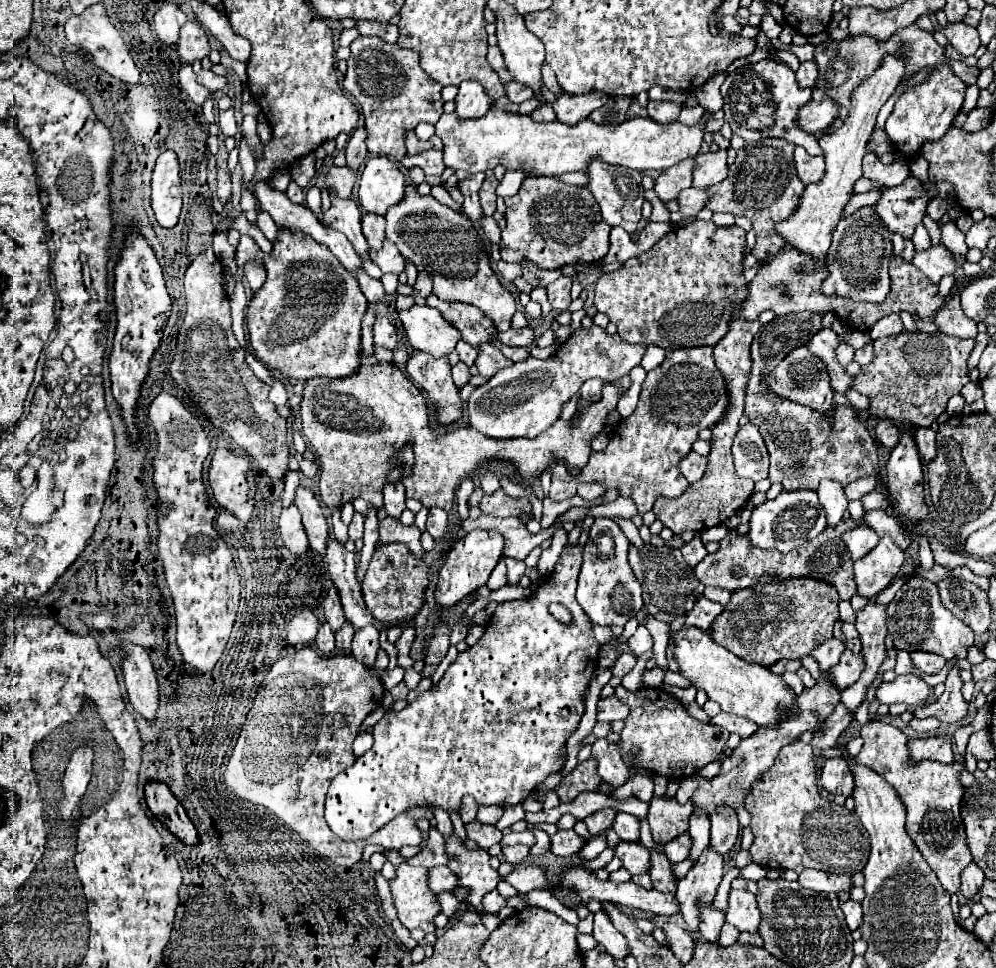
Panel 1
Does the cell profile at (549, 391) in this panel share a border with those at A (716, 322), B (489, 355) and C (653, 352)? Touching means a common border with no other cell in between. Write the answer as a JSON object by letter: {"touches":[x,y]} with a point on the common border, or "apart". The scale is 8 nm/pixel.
{"A":{"touches":[630,342]},"B":{"touches":[500,369]},"C":{"touches":[643,355]}}

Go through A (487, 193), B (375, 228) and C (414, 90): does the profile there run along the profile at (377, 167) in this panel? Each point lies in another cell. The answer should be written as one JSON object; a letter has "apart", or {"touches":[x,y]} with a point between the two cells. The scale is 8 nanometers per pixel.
{"A":"apart","B":{"touches":[373,213]},"C":{"touches":[387,157]}}

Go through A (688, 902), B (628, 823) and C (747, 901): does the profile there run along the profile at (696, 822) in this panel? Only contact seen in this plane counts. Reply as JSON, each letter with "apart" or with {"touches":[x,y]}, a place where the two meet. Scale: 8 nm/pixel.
{"A":{"touches":[700,854]},"B":"apart","C":"apart"}

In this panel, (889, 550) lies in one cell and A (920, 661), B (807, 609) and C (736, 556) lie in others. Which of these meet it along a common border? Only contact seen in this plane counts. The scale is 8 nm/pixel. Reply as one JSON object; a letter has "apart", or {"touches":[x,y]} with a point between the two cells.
{"A":"apart","B":"apart","C":{"touches":[853,576]}}

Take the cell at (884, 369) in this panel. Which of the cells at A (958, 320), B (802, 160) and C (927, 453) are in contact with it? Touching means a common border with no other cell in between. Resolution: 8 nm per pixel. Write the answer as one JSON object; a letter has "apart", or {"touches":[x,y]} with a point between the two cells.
{"A":{"touches":[954,336]},"B":"apart","C":{"touches":[921,426]}}

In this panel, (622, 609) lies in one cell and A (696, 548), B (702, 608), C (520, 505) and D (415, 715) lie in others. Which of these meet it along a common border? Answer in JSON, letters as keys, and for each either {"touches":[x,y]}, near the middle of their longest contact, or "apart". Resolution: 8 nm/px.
{"A":"apart","B":"apart","C":"apart","D":{"touches":[577,585]}}

